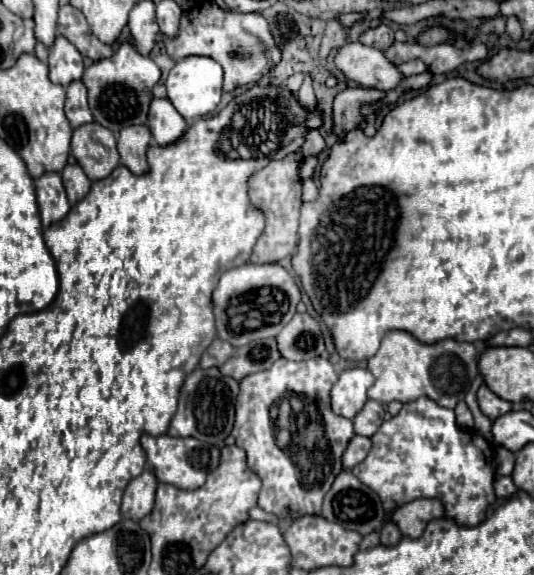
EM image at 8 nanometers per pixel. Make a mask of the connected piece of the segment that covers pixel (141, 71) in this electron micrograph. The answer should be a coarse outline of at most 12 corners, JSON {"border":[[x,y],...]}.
{"border":[[120,43],[84,69],[94,121],[146,123],[158,65]]}

